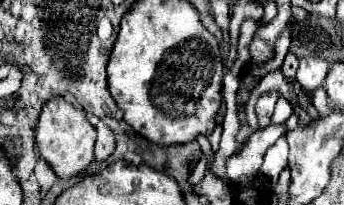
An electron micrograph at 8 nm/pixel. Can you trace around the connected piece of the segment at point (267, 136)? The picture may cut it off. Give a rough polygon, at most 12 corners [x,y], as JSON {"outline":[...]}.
{"outline":[[273,123],[227,161],[231,183],[257,175],[265,151],[286,131]]}

